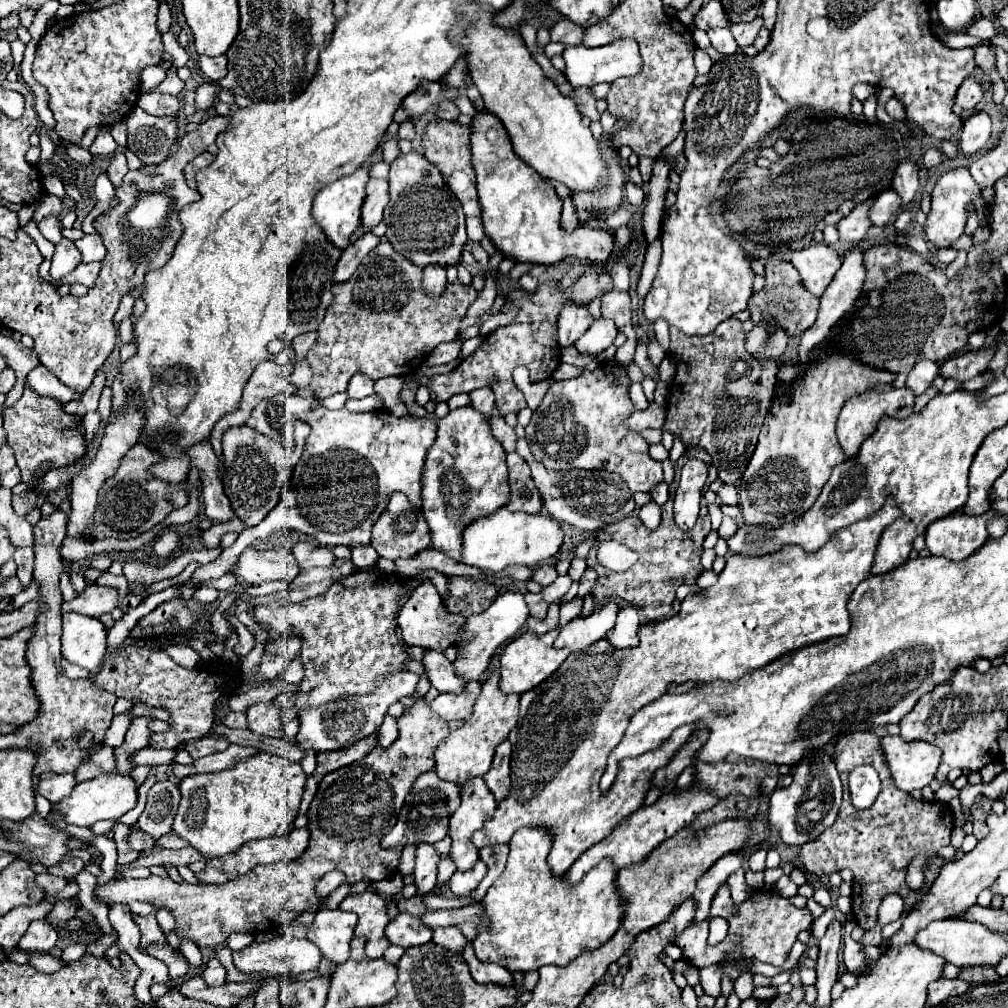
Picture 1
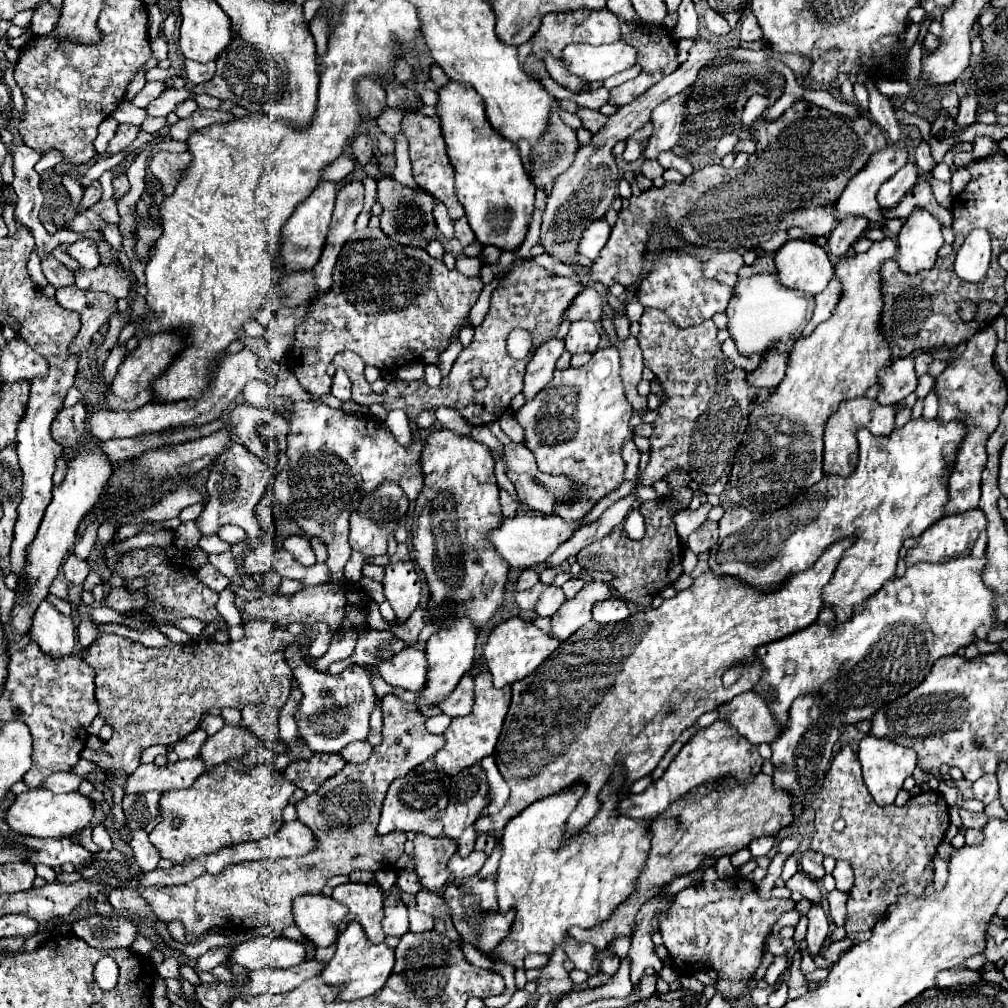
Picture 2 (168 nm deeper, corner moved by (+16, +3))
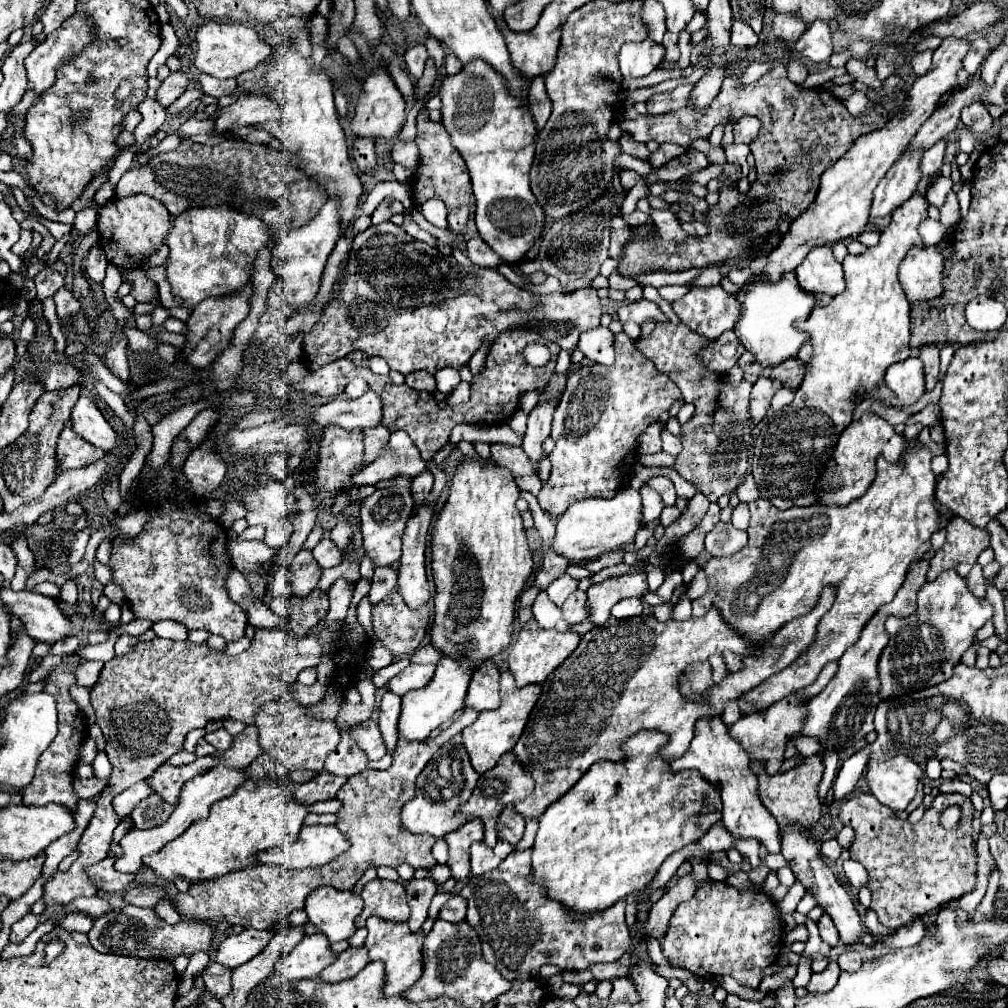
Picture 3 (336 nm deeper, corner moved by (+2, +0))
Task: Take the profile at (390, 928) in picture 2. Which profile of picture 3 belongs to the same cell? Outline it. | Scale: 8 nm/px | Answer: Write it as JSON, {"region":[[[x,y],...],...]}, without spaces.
{"region":[[[412,879],[406,885],[406,893],[408,893],[408,905],[412,909],[408,925],[412,931],[418,931],[422,927],[422,923],[428,919],[428,907],[432,897],[438,893],[438,885],[432,879]]]}

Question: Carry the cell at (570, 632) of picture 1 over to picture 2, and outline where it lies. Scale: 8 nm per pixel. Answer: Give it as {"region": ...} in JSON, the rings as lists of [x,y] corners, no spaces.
{"region":[[[590,582],[586,584],[572,600],[566,600],[560,610],[552,616],[552,630],[550,636],[556,640],[568,640],[576,630],[580,630],[584,624],[592,620],[592,606],[596,602],[602,602],[610,598],[612,590],[610,586],[602,582]]]}

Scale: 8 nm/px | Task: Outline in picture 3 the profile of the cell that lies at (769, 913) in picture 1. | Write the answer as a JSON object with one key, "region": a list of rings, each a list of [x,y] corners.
{"region":[[[706,881],[696,889],[690,901],[676,907],[660,947],[672,967],[688,969],[704,979],[730,975],[736,981],[758,989],[762,971],[768,965],[774,965],[780,955],[782,919],[776,905],[762,889],[738,891],[722,883]]]}

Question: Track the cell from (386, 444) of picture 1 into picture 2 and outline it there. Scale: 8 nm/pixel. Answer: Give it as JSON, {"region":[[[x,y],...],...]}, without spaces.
{"region":[[[299,401],[292,404],[294,408],[288,410],[288,414],[284,416],[284,420],[290,426],[288,432],[288,464],[284,466],[284,470],[280,474],[276,474],[274,484],[272,484],[272,492],[276,502],[280,504],[280,508],[286,512],[286,516],[290,520],[294,520],[308,536],[312,538],[320,538],[326,548],[328,548],[328,568],[330,568],[330,582],[344,582],[344,566],[352,554],[352,548],[348,544],[348,518],[354,510],[358,510],[360,500],[370,494],[372,490],[376,490],[380,484],[384,484],[386,480],[396,482],[408,496],[408,500],[412,502],[422,486],[422,474],[420,470],[416,472],[416,462],[420,458],[420,450],[422,450],[422,442],[412,436],[410,446],[402,446],[396,442],[396,438],[392,436],[392,432],[386,428],[384,422],[376,420],[372,414],[366,414],[364,418],[352,416],[342,412],[342,409],[328,408],[321,402]]]}

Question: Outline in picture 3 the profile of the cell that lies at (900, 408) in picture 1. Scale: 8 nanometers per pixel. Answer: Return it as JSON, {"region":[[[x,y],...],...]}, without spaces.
{"region":[[[866,411],[860,421],[850,423],[834,449],[834,457],[830,457],[826,469],[820,475],[816,497],[820,505],[848,505],[854,499],[862,497],[866,489],[872,485],[876,477],[876,459],[882,455],[888,463],[896,463],[898,457],[904,453],[904,437],[894,433],[894,427],[876,417],[872,411]]]}

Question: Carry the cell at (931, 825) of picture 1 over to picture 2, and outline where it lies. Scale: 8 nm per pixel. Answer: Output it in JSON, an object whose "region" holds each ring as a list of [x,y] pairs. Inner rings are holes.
{"region":[[[842,746],[836,752],[836,756],[825,774],[820,795],[814,800],[806,800],[804,804],[814,808],[814,812],[816,812],[814,838],[810,842],[810,848],[814,852],[820,852],[822,856],[846,860],[854,870],[854,886],[848,892],[848,902],[846,902],[846,936],[852,942],[868,940],[872,926],[884,916],[888,906],[896,902],[898,894],[924,894],[924,886],[932,878],[928,864],[930,864],[938,844],[944,840],[944,832],[950,824],[946,800],[942,798],[940,792],[920,792],[918,796],[910,796],[910,800],[904,806],[896,806],[896,804],[878,806],[864,786],[858,754],[852,750],[852,746]],[[838,818],[842,818],[846,822],[842,832],[834,830],[834,822]]]}

